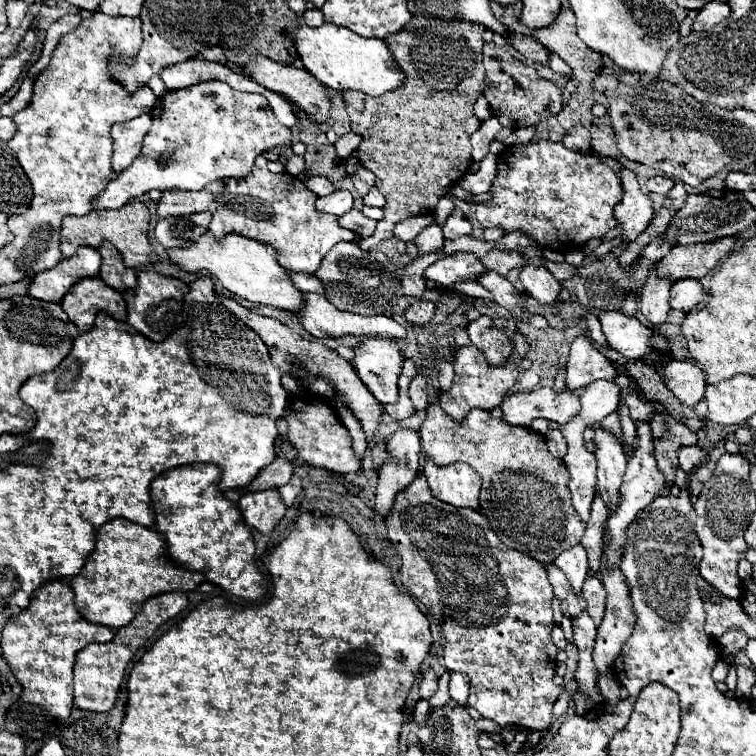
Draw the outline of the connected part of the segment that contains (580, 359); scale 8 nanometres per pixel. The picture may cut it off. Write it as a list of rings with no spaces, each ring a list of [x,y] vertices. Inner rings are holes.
[[[581,331],[577,333],[569,351],[565,385],[569,391],[577,391],[597,379],[613,381],[621,389],[629,385],[629,377],[623,371],[619,371],[611,361],[607,361],[599,351],[593,349],[589,331]]]

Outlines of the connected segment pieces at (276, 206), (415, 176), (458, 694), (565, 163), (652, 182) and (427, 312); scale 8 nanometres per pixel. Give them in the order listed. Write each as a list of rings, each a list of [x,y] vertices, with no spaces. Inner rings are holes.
[[[259,155],[253,171],[243,179],[227,179],[209,183],[203,191],[163,191],[157,203],[159,217],[191,215],[197,211],[211,211],[211,233],[223,239],[229,233],[237,233],[255,239],[265,245],[273,245],[277,251],[277,263],[291,271],[315,273],[327,251],[339,241],[355,241],[355,233],[337,225],[335,215],[315,211],[317,195],[311,193],[297,177],[289,173],[271,173],[267,159]]]
[[[413,17],[409,23],[403,25],[399,33],[385,37],[391,55],[395,57],[401,71],[407,75],[403,85],[379,97],[365,95],[363,91],[341,93],[351,119],[351,129],[363,139],[357,149],[357,157],[361,165],[375,175],[375,187],[387,199],[387,205],[383,209],[385,215],[381,221],[377,221],[375,233],[367,239],[361,239],[359,247],[373,249],[377,243],[393,235],[395,223],[413,215],[431,213],[445,187],[457,183],[467,175],[471,165],[469,137],[481,125],[481,119],[477,119],[473,113],[473,105],[483,95],[485,87],[485,71],[481,63],[481,49],[485,43],[483,31],[483,25],[465,19],[443,21],[437,17]]]
[[[459,673],[449,675],[449,695],[459,705],[467,703],[467,695],[469,695],[469,679],[467,679],[467,675],[459,675]]]
[[[553,141],[513,145],[499,153],[497,177],[491,189],[493,199],[479,203],[475,209],[475,219],[481,227],[499,227],[503,229],[503,233],[519,229],[531,235],[537,243],[551,249],[559,249],[561,253],[567,253],[577,247],[581,249],[589,239],[603,239],[611,229],[615,229],[617,221],[613,217],[613,207],[623,197],[619,177],[597,155],[579,155],[577,151],[563,147],[563,143]]]
[[[651,177],[649,181],[647,181],[647,189],[653,193],[663,193],[663,195],[667,195],[669,193],[669,189],[675,185],[673,179],[669,179],[669,177]]]
[[[413,301],[405,311],[407,321],[413,325],[425,325],[433,319],[433,315],[435,315],[435,305],[431,301]]]

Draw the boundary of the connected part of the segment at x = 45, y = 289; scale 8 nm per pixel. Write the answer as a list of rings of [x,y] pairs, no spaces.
[[[79,247],[69,259],[61,259],[51,271],[41,271],[33,277],[29,295],[41,301],[59,303],[63,295],[81,279],[97,277],[101,269],[101,255],[97,249]]]

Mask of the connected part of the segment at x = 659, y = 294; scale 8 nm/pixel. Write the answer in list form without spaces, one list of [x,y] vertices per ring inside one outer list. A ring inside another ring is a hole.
[[[651,267],[651,279],[647,279],[647,287],[643,287],[639,311],[653,327],[659,327],[667,319],[669,287],[671,287],[671,281],[659,279],[655,275],[655,267]]]

